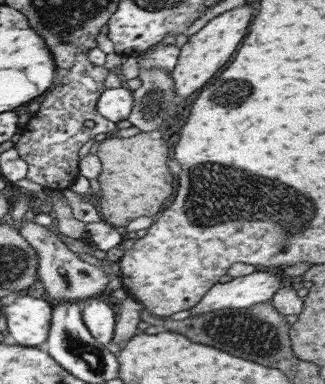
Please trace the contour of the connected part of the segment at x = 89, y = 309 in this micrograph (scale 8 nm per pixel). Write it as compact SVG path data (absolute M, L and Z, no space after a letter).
M103 297L85 298L81 302L81 320L87 331L100 344L111 341L115 317Z

